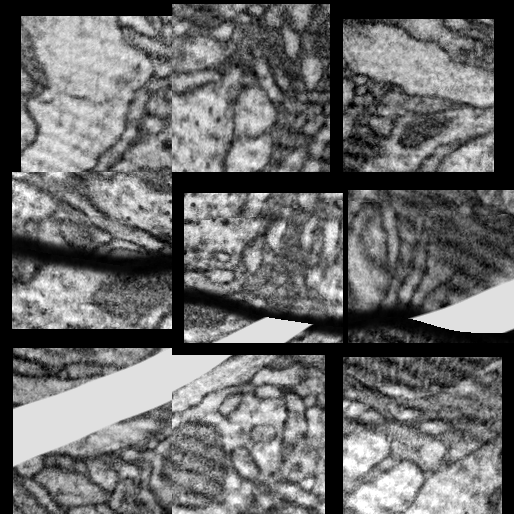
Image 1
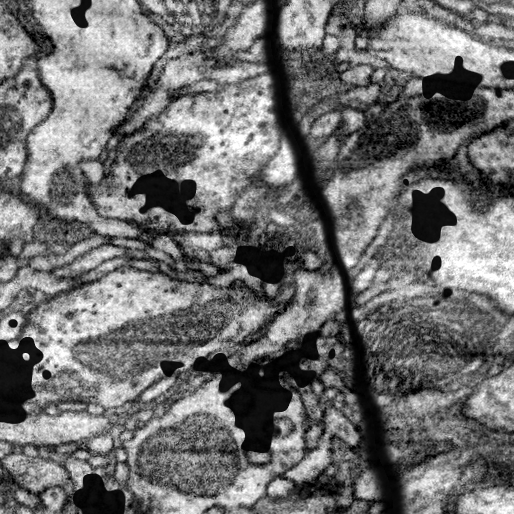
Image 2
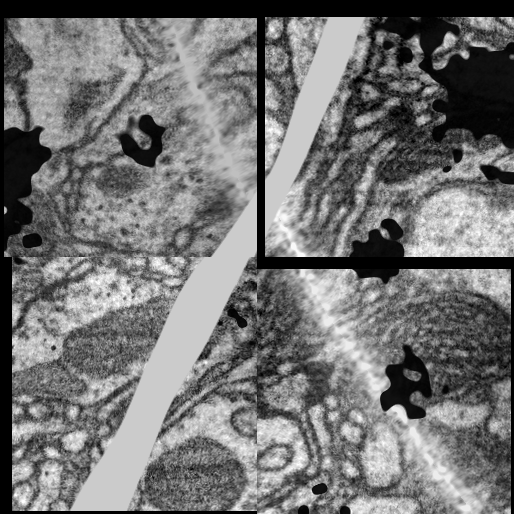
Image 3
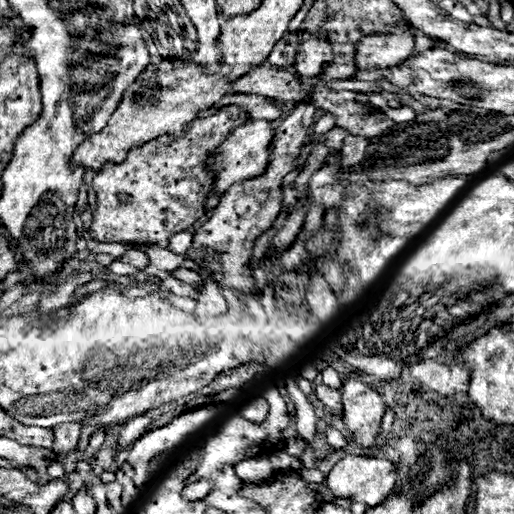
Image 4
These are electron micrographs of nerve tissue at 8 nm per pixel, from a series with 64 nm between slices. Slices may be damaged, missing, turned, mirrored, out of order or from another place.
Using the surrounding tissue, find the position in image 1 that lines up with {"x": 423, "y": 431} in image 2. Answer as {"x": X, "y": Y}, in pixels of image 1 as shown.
{"x": 463, "y": 423}

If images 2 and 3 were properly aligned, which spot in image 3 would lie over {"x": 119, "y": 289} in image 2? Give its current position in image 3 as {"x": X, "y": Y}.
{"x": 101, "y": 283}

